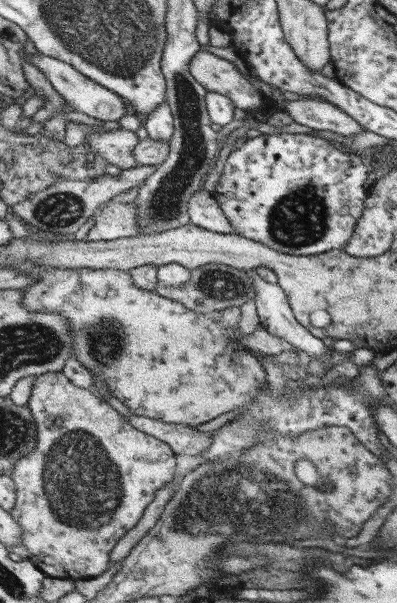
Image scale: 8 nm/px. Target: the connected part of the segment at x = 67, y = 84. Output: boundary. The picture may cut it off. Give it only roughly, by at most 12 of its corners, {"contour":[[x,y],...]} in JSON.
{"contour":[[22,54],[75,110],[99,121],[129,112],[119,94],[74,65]]}

